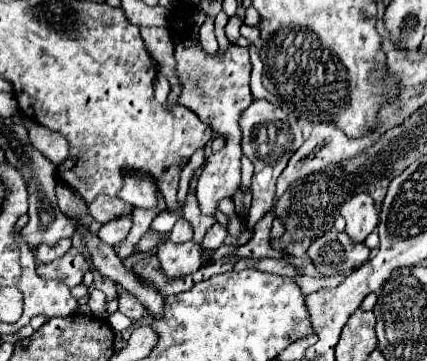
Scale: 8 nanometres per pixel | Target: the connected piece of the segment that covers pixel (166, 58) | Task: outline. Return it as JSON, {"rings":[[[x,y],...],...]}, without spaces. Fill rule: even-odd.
{"rings":[[[141,27],[141,37],[145,41],[145,47],[149,51],[149,55],[153,57],[153,61],[157,63],[157,71],[163,73],[169,83],[171,83],[171,95],[169,95],[169,105],[177,103],[177,91],[179,91],[179,83],[175,79],[175,57],[173,57],[173,43],[171,43],[171,35],[169,29],[165,27]]]}

